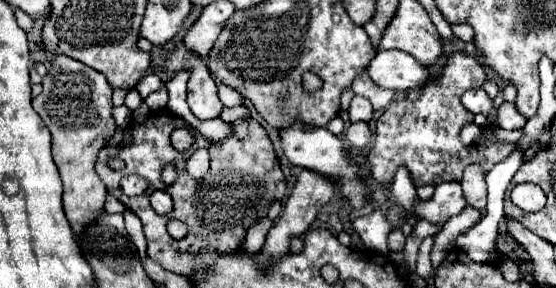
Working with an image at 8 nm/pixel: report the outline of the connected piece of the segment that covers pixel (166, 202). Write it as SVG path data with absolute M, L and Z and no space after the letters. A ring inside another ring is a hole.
M156 190L150 196L150 204L159 215L167 215L173 209L173 201L165 191Z

